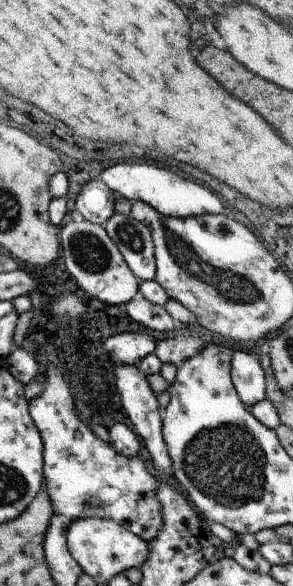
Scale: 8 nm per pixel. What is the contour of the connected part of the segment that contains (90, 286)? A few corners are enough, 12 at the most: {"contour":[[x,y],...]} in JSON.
{"contour":[[101,225],[61,228],[65,267],[87,298],[127,305],[141,282]]}

